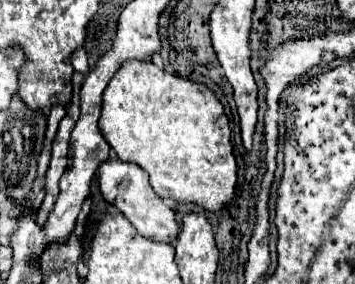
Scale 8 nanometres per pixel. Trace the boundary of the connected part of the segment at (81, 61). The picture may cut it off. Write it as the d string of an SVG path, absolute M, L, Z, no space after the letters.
M82 47L74 51L74 55L72 55L72 65L74 65L74 69L80 71L82 75L88 73L88 55L86 55L86 51L84 51Z

